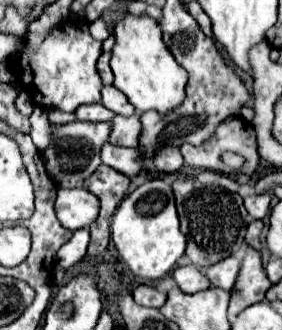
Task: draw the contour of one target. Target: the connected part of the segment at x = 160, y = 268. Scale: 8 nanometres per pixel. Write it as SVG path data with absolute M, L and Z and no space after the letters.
M162 178L148 180L134 192L126 194L112 216L110 230L120 258L124 258L128 268L140 278L158 280L166 276L176 268L178 258L186 250L186 238L180 232L172 186L166 184Z

